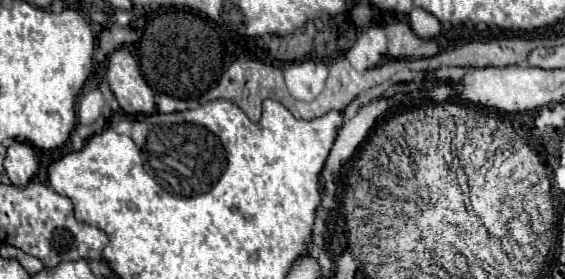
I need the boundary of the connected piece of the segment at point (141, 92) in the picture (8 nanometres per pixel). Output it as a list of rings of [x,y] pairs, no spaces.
[[[117,49],[111,59],[105,73],[105,79],[109,83],[109,89],[119,101],[119,107],[127,115],[149,115],[155,111],[153,91],[145,83],[137,61],[131,57],[129,51]]]

